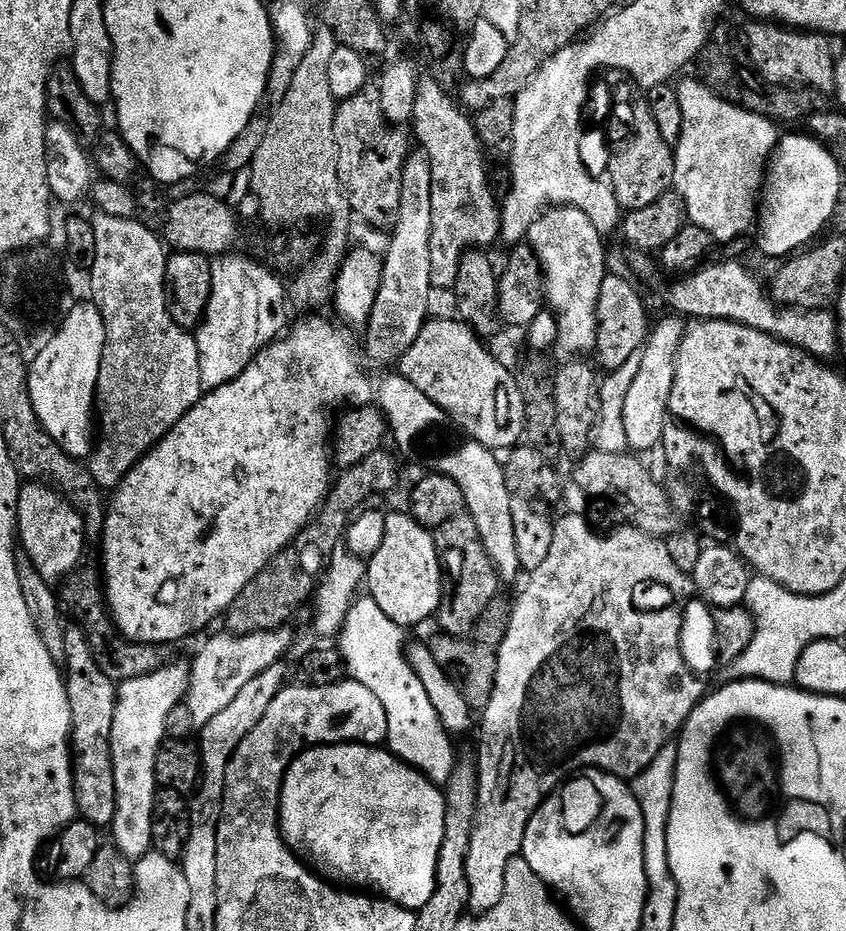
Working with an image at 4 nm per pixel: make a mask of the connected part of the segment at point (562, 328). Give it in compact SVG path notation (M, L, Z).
M556 206L533 222L526 240L540 260L546 304L556 318L555 351L560 351L564 358L580 358L584 356L583 352L591 353L596 346L596 307L606 275L606 269L604 269L605 237L594 226L594 222L590 222L586 214L582 214L582 210Z

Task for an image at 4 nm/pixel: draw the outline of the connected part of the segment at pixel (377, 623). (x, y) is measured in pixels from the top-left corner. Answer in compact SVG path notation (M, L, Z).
M371 598L357 599L348 612L345 620L343 631L338 636L338 649L344 656L347 675L356 680L362 686L366 686L382 702L386 710L388 719L388 738L387 747L393 756L401 759L406 764L412 765L417 772L424 773L433 784L444 786L451 776L452 767L456 763L457 753L452 748L454 743L453 737L442 726L434 706L430 706L430 698L426 690L422 690L422 682L418 675L417 669L412 669L408 665L408 660L404 657L404 636L405 629L395 624L378 606L378 602Z

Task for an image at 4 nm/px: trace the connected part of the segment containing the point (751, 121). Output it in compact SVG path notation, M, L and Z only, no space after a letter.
M684 80L676 93L684 119L680 141L674 145L676 157L675 195L684 201L687 219L712 235L713 241L736 240L743 232L753 231L758 220L758 201L766 183L766 173L778 143L777 125L764 116L747 112L737 104L731 104L717 96L707 84L696 80Z

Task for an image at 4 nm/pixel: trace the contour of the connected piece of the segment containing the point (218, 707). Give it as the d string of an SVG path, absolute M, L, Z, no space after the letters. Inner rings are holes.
M282 627L274 632L259 632L249 636L223 634L224 636L210 637L201 646L200 653L190 660L192 673L186 697L186 705L198 726L217 717L230 702L234 701L248 682L287 657L288 647L291 649L294 644L294 639L292 640L288 631L287 627Z

